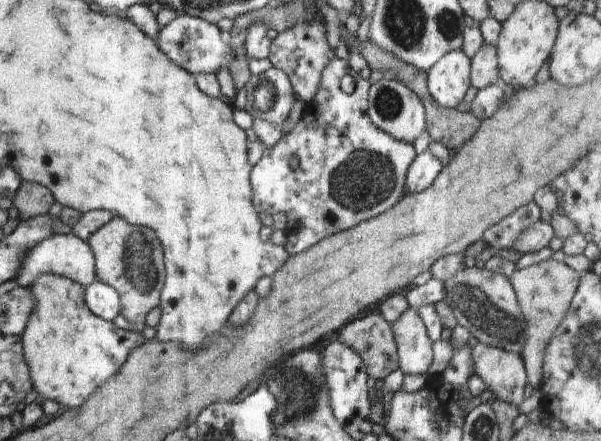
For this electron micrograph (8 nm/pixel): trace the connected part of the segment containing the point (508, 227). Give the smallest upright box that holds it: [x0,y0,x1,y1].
[481,201,540,250]

